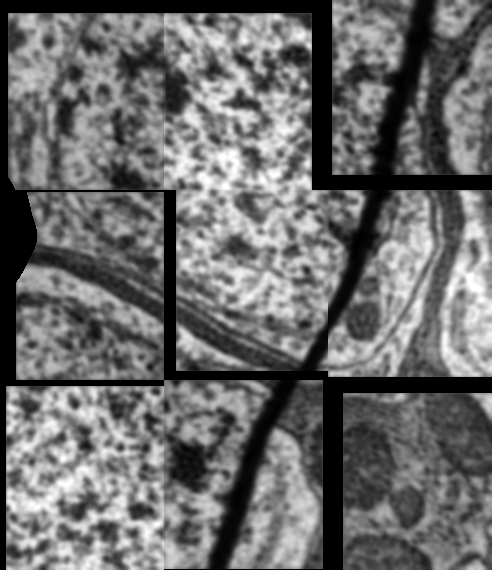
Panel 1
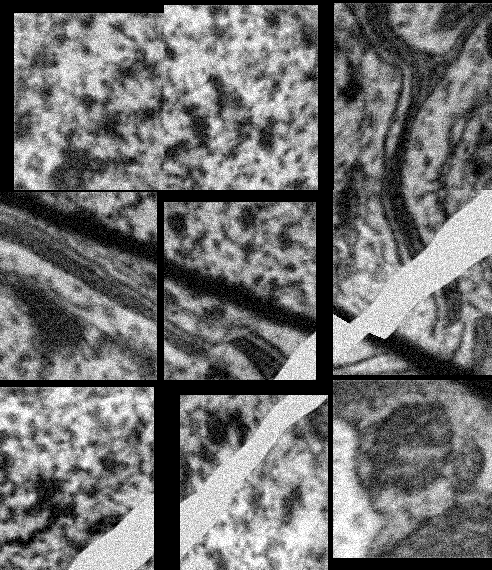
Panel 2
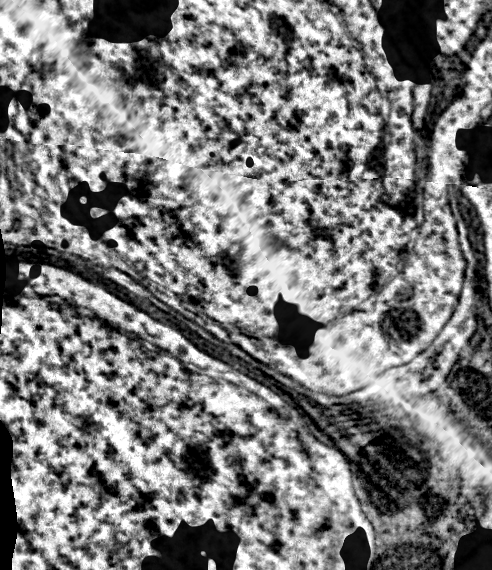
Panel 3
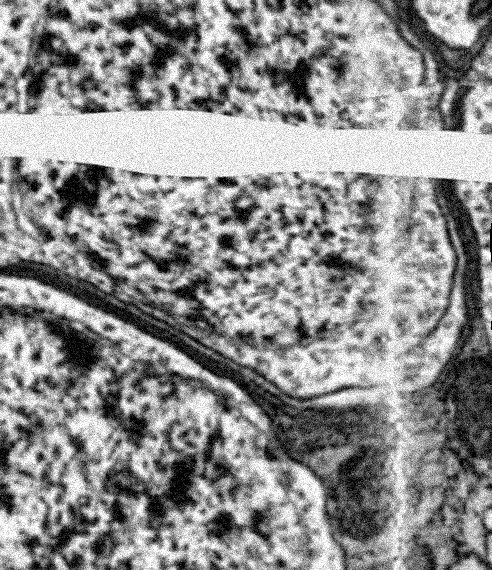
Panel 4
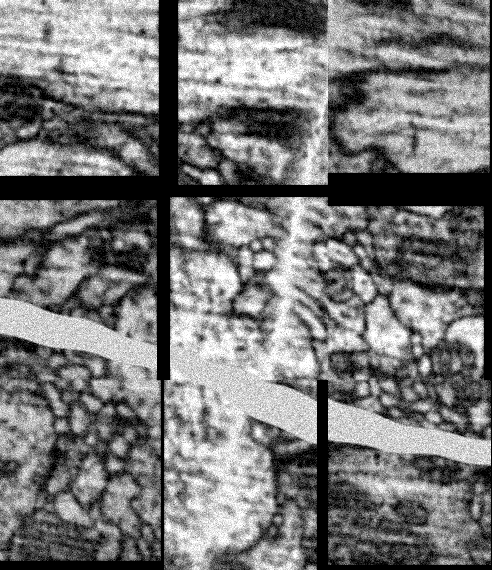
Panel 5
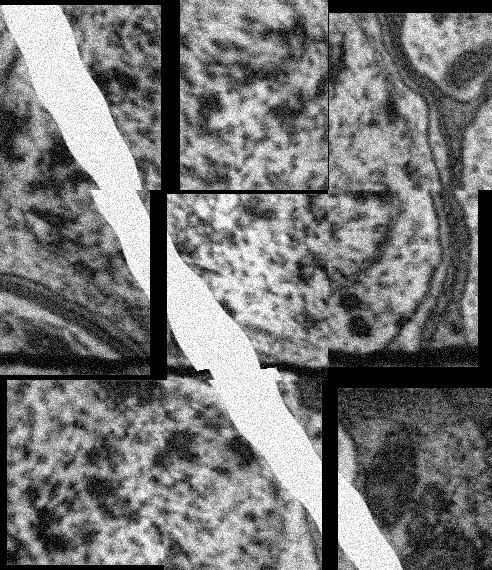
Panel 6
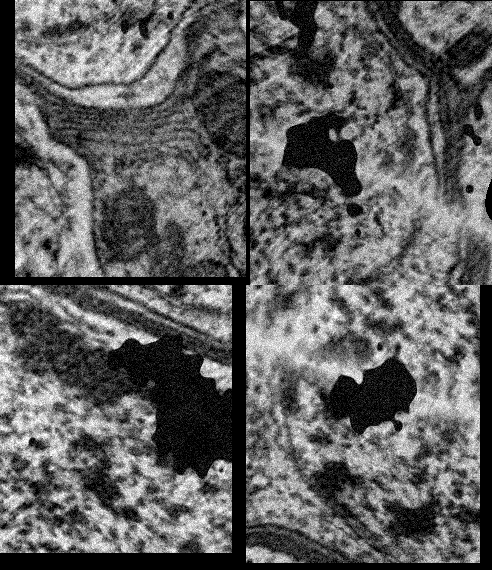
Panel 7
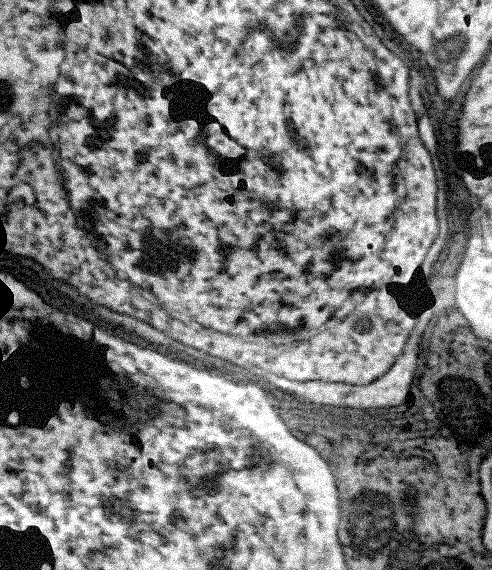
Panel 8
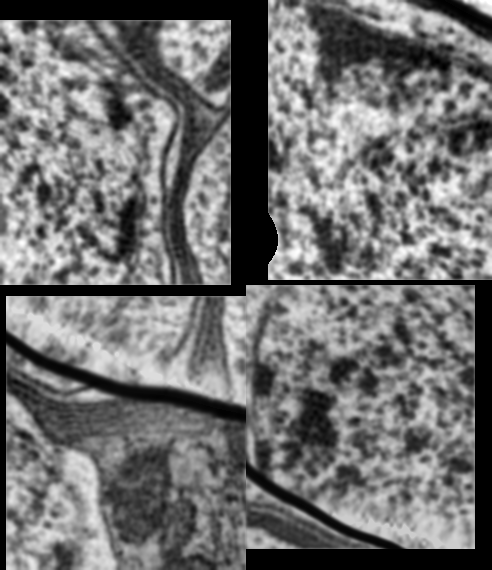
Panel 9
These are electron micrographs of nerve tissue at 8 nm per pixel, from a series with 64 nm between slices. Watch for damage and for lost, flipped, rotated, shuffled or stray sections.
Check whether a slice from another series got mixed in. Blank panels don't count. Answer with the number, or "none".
5

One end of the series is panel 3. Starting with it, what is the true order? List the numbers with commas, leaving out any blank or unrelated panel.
3, 1, 4, 2, 9, 6, 7, 8

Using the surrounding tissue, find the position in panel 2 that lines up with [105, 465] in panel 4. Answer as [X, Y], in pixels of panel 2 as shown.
[109, 421]

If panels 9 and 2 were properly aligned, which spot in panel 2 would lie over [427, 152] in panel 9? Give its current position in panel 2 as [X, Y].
[194, 440]

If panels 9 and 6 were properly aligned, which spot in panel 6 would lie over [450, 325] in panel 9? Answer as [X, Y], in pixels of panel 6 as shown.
[276, 50]

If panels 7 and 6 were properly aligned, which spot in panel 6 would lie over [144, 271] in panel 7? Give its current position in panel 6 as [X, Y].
[399, 540]

